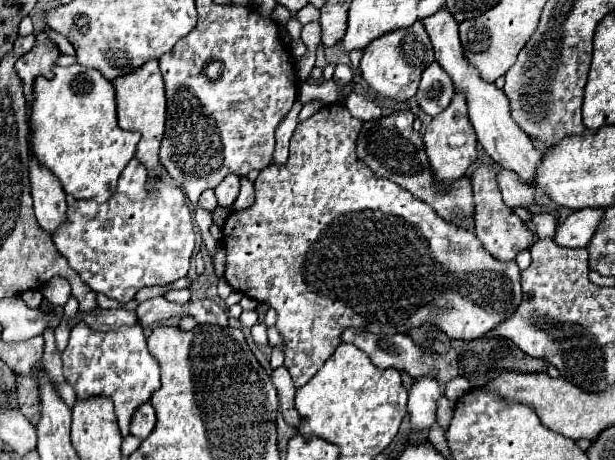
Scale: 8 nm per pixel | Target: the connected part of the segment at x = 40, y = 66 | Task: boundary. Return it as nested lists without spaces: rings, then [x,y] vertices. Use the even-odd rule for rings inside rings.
[[[40,31],[40,33],[34,33],[34,37],[36,37],[36,45],[16,61],[16,71],[24,83],[28,105],[32,99],[32,81],[38,75],[52,79],[52,67],[60,57],[60,49],[56,41],[50,37],[50,33]]]

